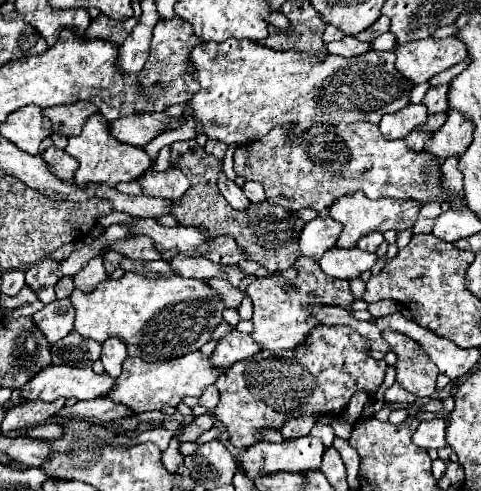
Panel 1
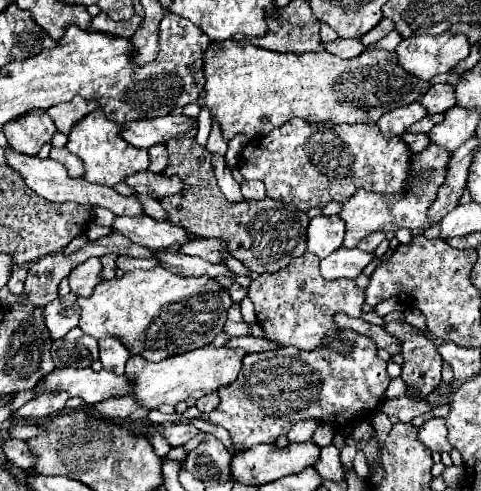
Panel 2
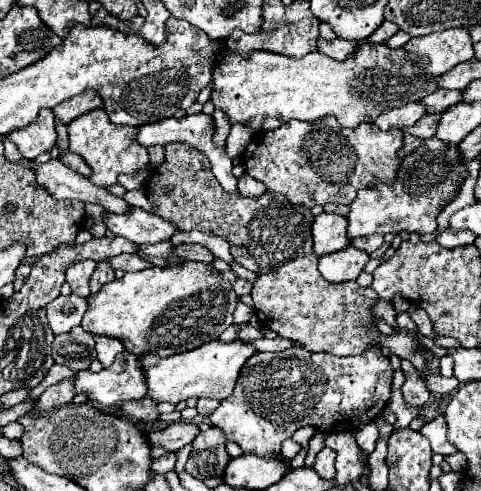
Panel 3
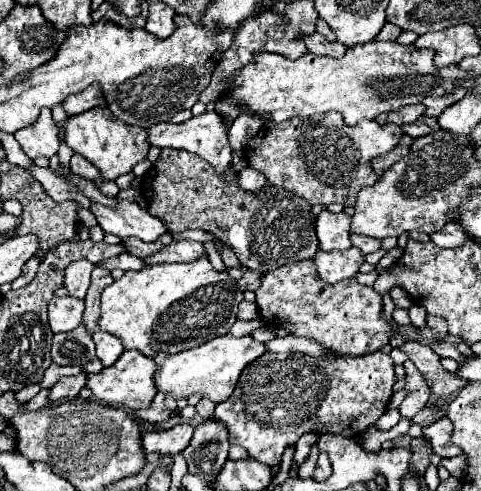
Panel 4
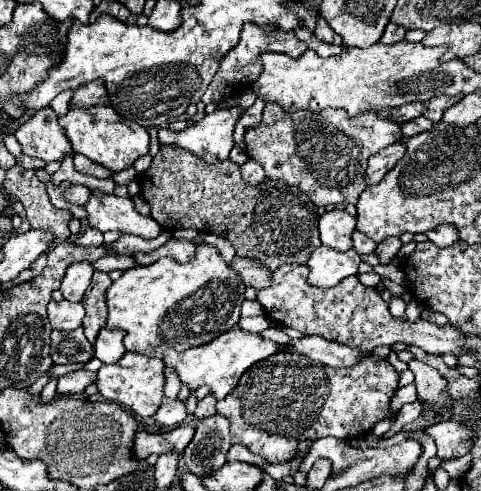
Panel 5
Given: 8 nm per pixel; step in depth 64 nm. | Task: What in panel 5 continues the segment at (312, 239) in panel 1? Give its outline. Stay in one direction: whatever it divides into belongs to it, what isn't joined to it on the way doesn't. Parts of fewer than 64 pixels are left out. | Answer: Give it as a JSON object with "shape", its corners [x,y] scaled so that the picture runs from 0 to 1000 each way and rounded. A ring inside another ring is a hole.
{"shape":[[[686,428],[665,440],[665,489],[682,505],[728,509],[732,505],[732,473],[740,464],[740,444],[719,428]]]}

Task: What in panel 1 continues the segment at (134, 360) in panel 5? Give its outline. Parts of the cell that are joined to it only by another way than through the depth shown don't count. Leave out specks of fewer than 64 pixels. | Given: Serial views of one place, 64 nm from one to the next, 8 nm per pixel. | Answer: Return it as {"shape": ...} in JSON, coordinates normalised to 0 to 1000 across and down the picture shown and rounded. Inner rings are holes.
{"shape":[[[104,741],[71,762],[46,790],[37,790],[42,807],[54,815],[91,815],[108,819],[116,811],[162,811],[162,815],[195,815],[208,802],[233,790],[233,774],[220,758],[195,762],[191,749],[150,749],[150,745],[116,745]]]}

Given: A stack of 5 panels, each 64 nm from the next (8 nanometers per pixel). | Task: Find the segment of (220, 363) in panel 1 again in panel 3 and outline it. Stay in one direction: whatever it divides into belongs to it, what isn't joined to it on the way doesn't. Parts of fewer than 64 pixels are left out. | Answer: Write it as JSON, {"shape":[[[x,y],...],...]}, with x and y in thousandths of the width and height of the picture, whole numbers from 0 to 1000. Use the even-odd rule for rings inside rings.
{"shape":[[[565,688],[565,692],[520,692],[516,701],[524,701],[528,709],[536,709],[536,717],[582,717],[582,713],[595,713],[603,705],[611,705],[607,692],[595,692],[595,688]]]}

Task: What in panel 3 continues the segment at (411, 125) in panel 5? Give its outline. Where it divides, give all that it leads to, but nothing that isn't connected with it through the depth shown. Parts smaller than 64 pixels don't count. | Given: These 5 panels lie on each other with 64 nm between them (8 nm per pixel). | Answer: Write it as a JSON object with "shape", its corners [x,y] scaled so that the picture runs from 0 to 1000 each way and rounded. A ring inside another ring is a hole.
{"shape":[[[881,232],[881,236],[861,253],[861,257],[836,261],[836,265],[848,269],[848,273],[857,273],[857,277],[869,277],[869,281],[894,281],[894,277],[902,277],[902,269],[906,269],[911,244],[915,244],[915,236]]]}

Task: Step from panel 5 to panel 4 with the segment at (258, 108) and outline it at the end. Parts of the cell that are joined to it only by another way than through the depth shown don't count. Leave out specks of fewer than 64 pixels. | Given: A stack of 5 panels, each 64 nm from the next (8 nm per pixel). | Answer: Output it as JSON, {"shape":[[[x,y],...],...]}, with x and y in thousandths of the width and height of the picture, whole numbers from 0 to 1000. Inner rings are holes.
{"shape":[[[499,232],[482,261],[474,265],[474,289],[482,310],[503,310],[511,301],[511,289],[536,269],[536,261],[545,257],[545,244],[520,232]]]}

